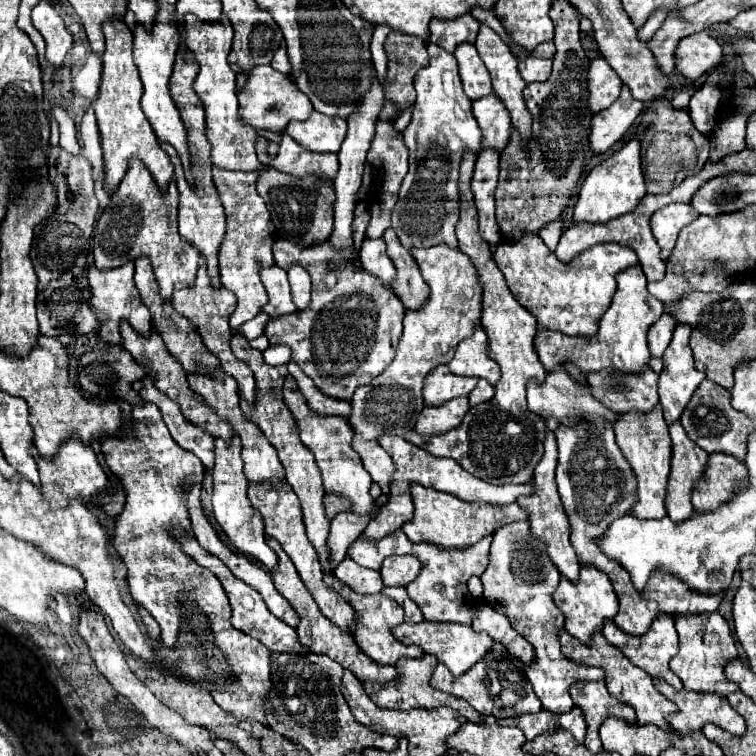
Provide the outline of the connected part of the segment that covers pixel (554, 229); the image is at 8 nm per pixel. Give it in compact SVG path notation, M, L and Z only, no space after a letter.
M557 219L555 223L549 223L547 227L543 227L543 231L539 231L539 237L543 239L543 243L547 245L549 251L557 249L557 243L561 239L561 219Z

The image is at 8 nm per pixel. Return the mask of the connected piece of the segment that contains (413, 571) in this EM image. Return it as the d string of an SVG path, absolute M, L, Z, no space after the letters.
M391 555L381 565L381 579L387 587L405 587L419 573L415 555Z

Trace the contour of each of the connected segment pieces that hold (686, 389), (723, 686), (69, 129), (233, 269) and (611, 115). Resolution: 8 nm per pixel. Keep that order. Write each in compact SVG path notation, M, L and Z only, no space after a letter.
M677 325L675 333L673 333L673 339L671 339L671 345L667 347L665 355L663 355L663 371L659 375L659 399L661 399L661 407L663 407L663 415L665 415L665 421L667 425L679 421L683 409L687 407L689 399L693 397L695 389L703 383L705 379L705 373L697 371L695 365L693 365L693 355L691 355L691 347L689 347L689 335L691 335L691 327L683 327L683 325Z
M717 611L707 615L683 615L683 619L675 619L675 629L679 633L679 653L671 659L671 669L683 681L685 689L715 693L721 697L737 693L739 687L735 683L729 683L723 675L725 665L737 659L735 639L727 621Z
M57 105L51 109L51 115L53 115L53 117L57 119L57 123L59 123L59 131L61 131L61 141L59 141L59 145L61 145L67 153L77 155L81 149L79 149L77 129L75 129L73 119L71 119L61 107L57 107Z
M213 167L213 183L219 191L227 215L227 235L219 249L221 283L223 287L227 287L231 293L237 295L237 309L231 315L231 329L241 327L241 323L253 319L269 301L265 287L259 279L259 271L263 267L275 265L271 247L275 243L277 234L271 215L263 203L263 197L255 189L255 181L257 181L257 173L227 171L227 169Z
M623 85L621 97L607 109L593 115L589 143L595 153L605 153L613 143L617 143L627 129L633 125L637 115L643 111L643 103L633 99L627 85Z

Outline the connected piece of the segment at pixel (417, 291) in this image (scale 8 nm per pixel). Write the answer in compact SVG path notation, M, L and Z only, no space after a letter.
M389 227L383 233L387 243L387 255L397 267L397 281L395 281L395 295L403 301L405 307L419 307L423 299L427 299L427 283L421 277L421 271L411 257L409 249L403 247L397 233Z

